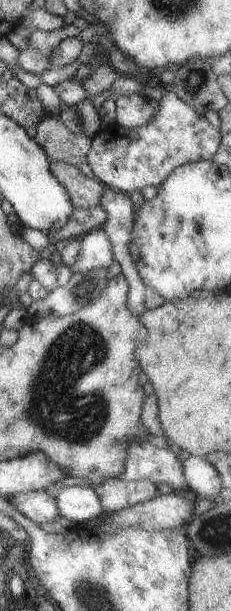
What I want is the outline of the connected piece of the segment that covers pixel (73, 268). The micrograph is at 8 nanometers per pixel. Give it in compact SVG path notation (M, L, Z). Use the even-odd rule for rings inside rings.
M100 228L90 231L79 239L80 248L77 252L77 258L69 266L71 274L107 268L113 262L109 240L105 238L105 234Z

